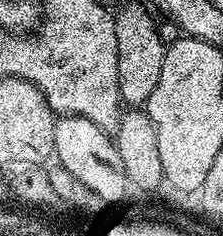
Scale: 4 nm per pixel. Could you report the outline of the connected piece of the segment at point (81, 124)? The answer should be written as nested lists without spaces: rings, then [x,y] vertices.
[[[58,116],[55,122],[55,142],[53,153],[59,156],[60,162],[73,177],[92,190],[95,194],[100,194],[108,206],[114,206],[117,200],[122,200],[128,191],[126,175],[124,174],[124,162],[120,162],[118,147],[115,146],[111,133],[100,130],[96,122],[92,122],[83,116]]]

